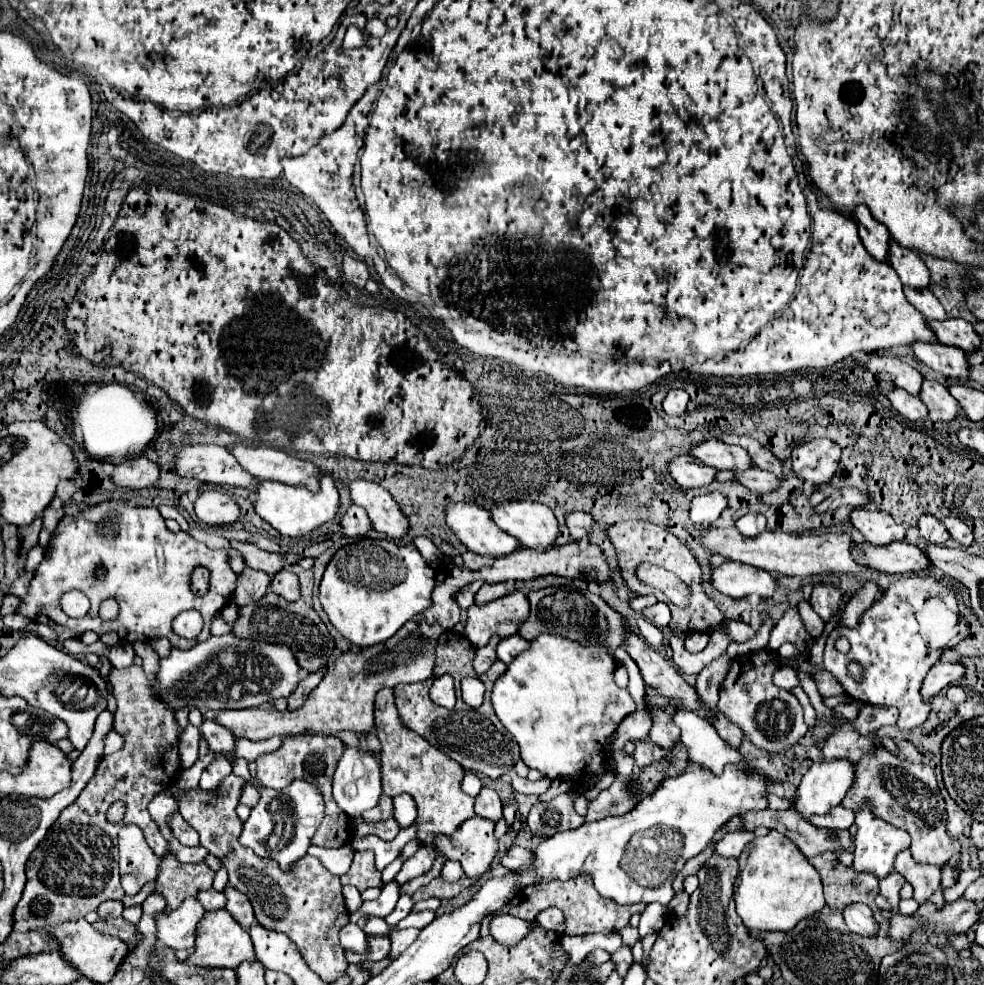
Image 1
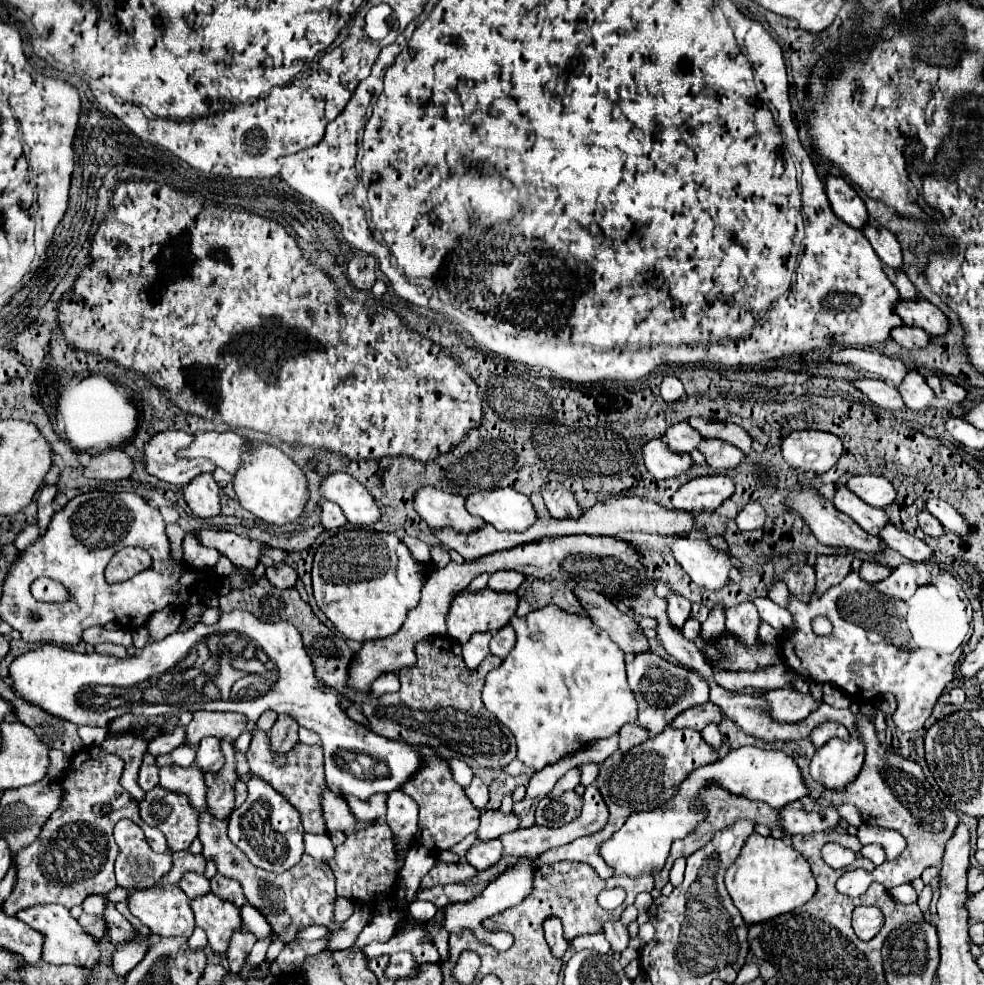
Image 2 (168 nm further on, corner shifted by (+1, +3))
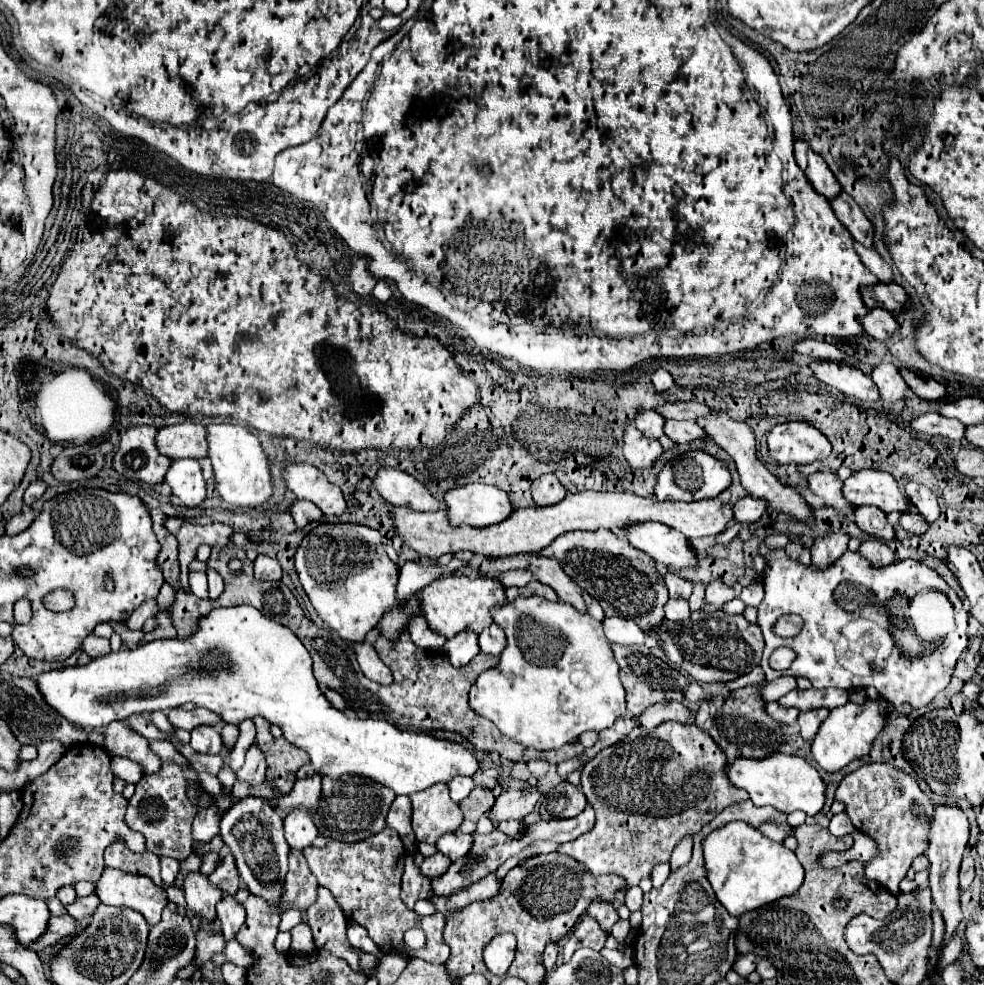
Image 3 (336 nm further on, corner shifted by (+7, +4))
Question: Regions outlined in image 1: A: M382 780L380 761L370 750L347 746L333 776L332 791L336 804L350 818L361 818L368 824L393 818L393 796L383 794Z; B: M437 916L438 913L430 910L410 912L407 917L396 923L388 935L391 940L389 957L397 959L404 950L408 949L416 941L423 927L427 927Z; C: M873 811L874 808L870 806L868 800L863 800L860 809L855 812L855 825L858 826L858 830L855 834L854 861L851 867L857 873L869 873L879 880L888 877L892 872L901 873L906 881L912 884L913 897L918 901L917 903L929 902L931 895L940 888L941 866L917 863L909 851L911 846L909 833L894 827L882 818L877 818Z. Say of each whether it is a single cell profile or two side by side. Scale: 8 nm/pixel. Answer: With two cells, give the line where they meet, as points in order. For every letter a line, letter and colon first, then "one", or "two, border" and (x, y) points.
A: two, border (382, 793), (378, 801), (371, 808), (361, 813), (361, 817)
B: two, border (421, 929), (414, 926), (392, 930)
C: two, border (908, 849), (906, 848), (901, 851), (895, 857), (895, 871)

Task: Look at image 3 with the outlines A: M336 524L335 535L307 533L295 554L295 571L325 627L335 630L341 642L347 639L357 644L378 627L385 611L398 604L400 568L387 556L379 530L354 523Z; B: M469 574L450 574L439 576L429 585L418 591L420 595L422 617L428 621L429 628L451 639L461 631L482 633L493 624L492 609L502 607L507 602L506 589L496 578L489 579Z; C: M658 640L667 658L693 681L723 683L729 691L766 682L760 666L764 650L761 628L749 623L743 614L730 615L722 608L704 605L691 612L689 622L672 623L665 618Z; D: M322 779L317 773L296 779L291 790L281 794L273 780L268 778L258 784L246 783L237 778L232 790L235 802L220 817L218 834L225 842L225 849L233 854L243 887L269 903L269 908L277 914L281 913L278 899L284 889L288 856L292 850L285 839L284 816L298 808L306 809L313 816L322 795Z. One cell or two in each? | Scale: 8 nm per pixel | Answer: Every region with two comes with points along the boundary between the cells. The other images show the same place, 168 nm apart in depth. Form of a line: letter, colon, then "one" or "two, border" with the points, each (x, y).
A: one
B: one
C: two, border (759, 665), (757, 664), (748, 672), (724, 683)
D: two, border (235, 801), (248, 794), (260, 796), (265, 798), (283, 816)

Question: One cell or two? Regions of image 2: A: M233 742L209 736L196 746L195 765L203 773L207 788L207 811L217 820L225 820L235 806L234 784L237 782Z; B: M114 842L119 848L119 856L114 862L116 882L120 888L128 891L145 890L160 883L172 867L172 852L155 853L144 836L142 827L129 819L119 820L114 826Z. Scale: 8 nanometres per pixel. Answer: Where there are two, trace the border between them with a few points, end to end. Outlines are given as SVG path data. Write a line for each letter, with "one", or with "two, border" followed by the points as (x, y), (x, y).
A: two, border (222, 739), (220, 741), (223, 755), (222, 766), (217, 771), (202, 771)
B: one

